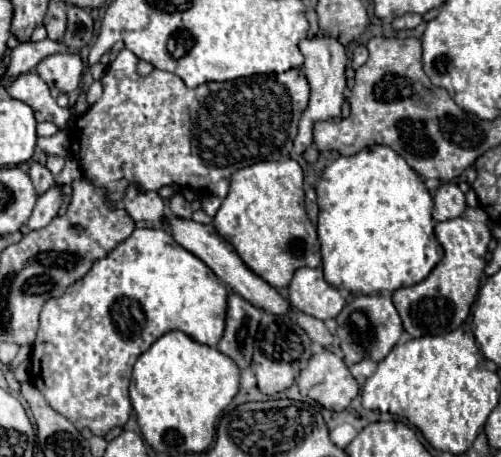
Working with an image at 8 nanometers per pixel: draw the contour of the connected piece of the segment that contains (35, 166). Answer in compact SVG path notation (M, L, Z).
M39 162L31 164L29 176L33 180L33 186L37 186L37 194L43 194L53 184L53 174L43 164L39 164Z

